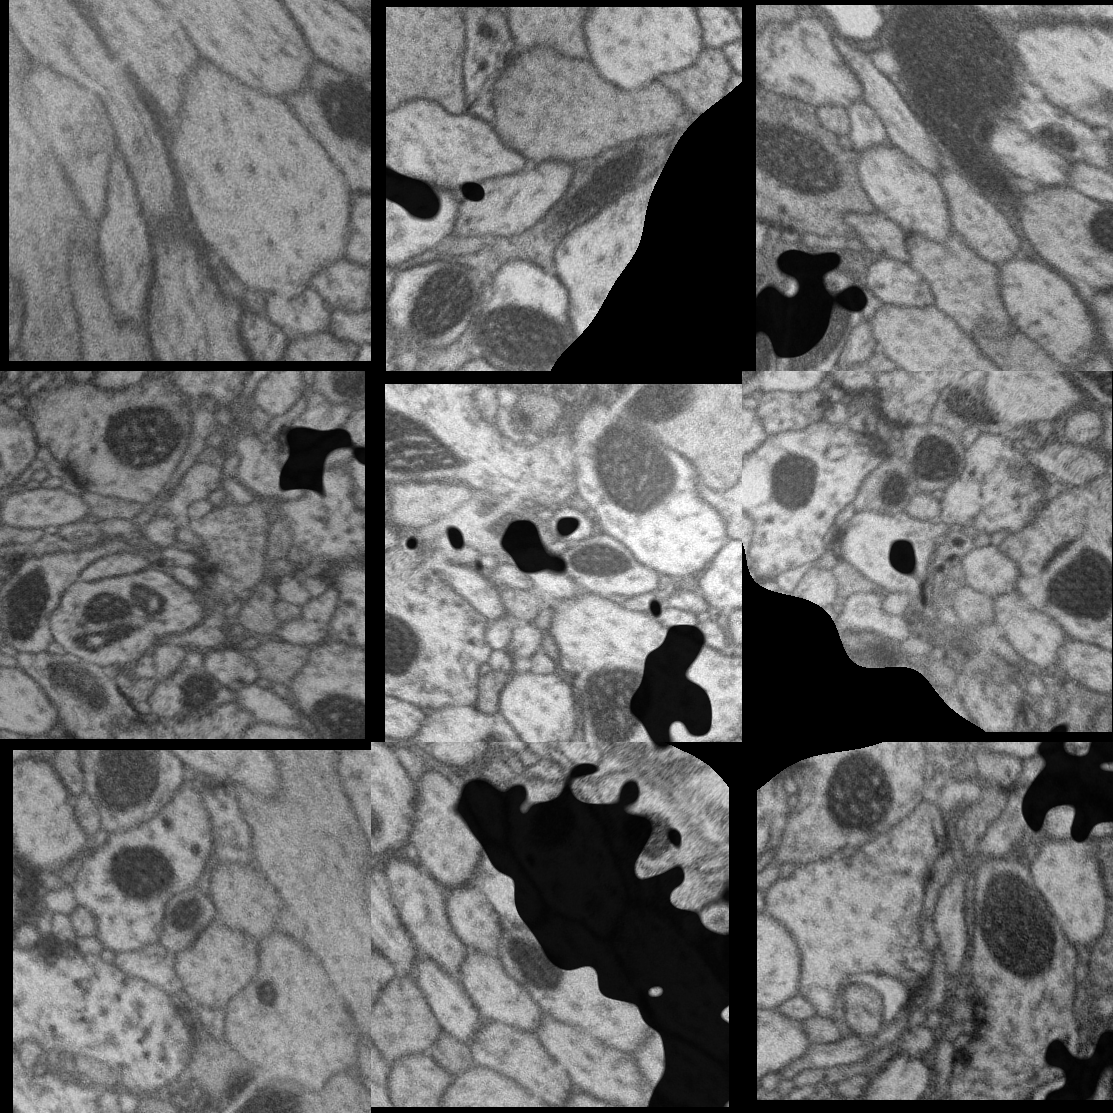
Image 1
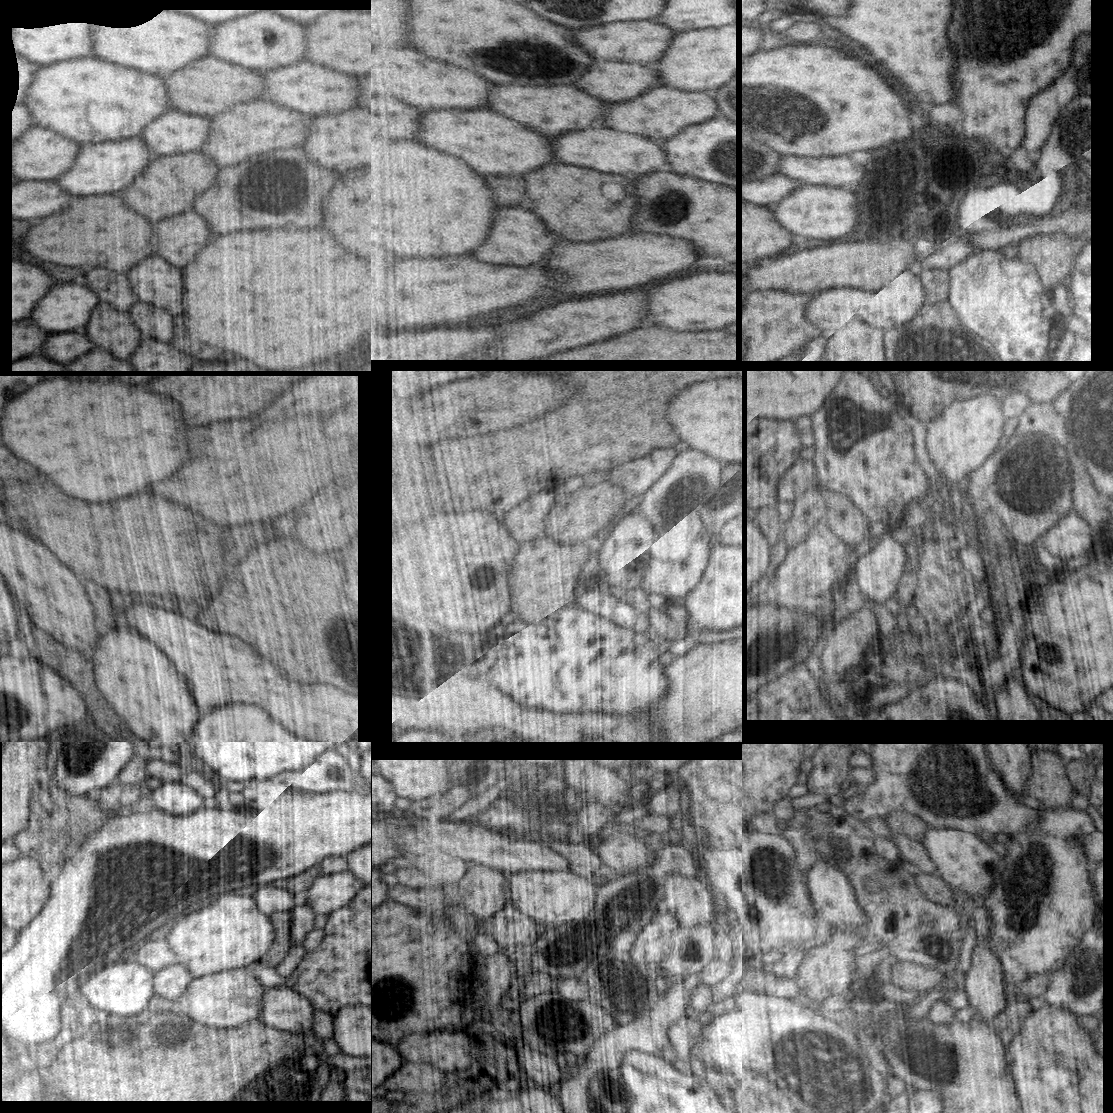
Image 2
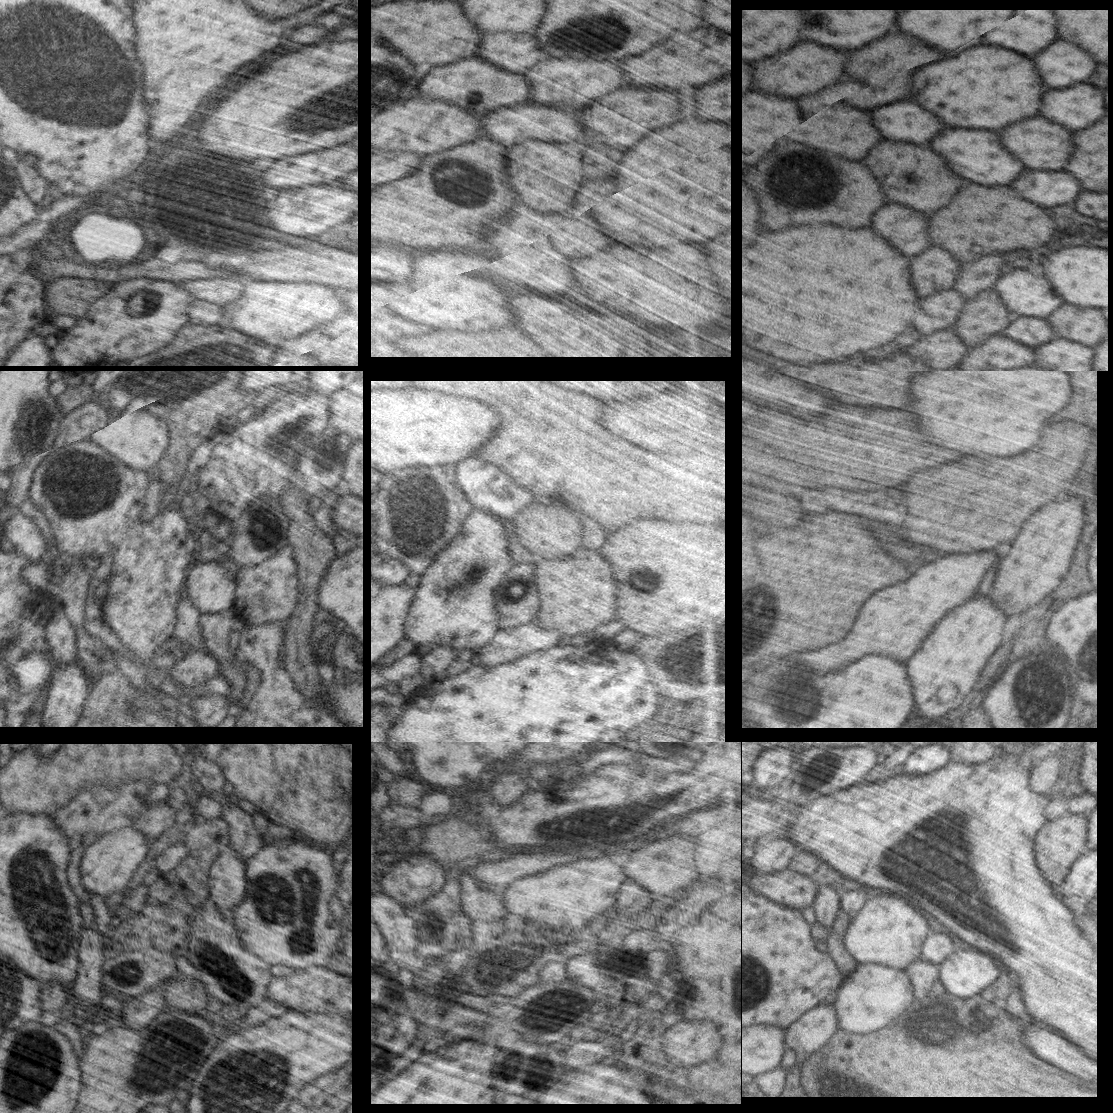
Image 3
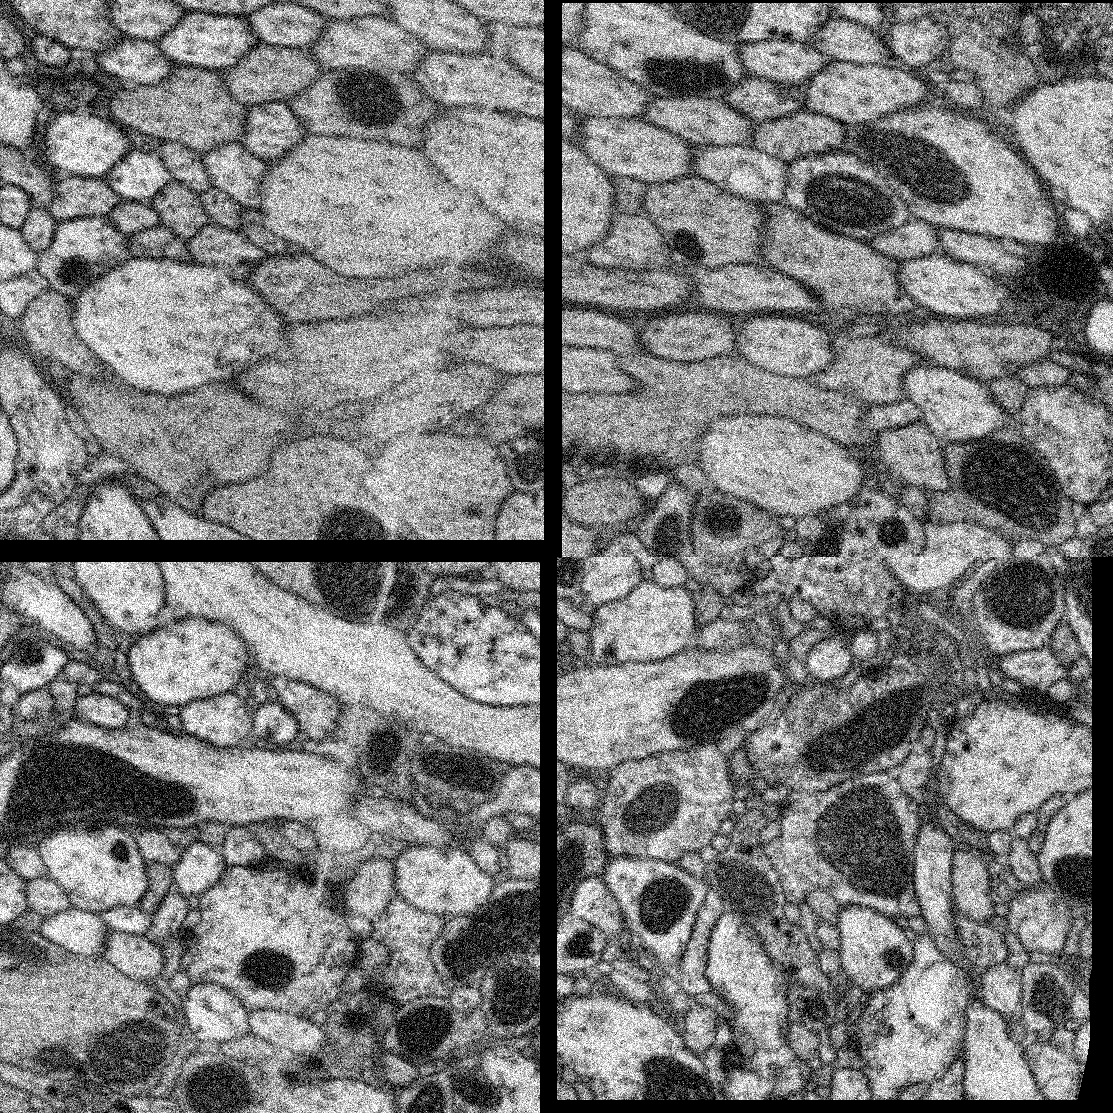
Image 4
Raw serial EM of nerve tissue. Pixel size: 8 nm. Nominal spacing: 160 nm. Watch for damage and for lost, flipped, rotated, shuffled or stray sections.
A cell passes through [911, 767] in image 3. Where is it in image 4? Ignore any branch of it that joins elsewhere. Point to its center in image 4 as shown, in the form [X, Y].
[103, 710]

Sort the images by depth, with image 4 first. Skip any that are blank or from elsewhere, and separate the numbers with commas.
4, 2, 3, 1

